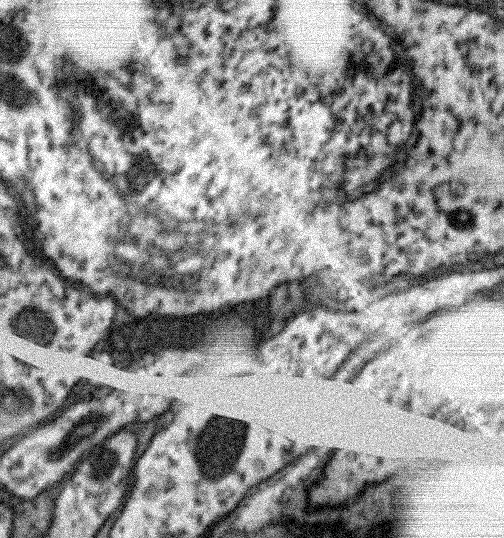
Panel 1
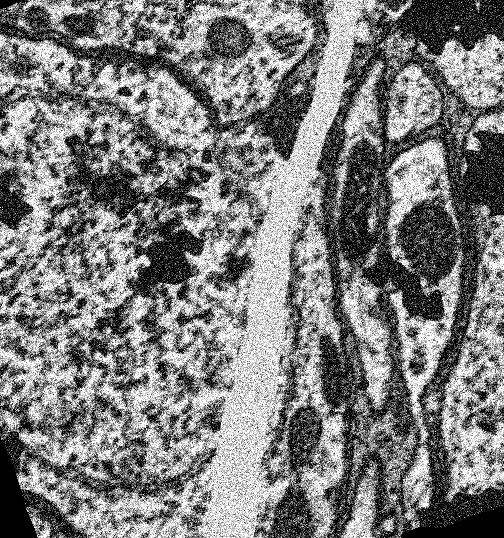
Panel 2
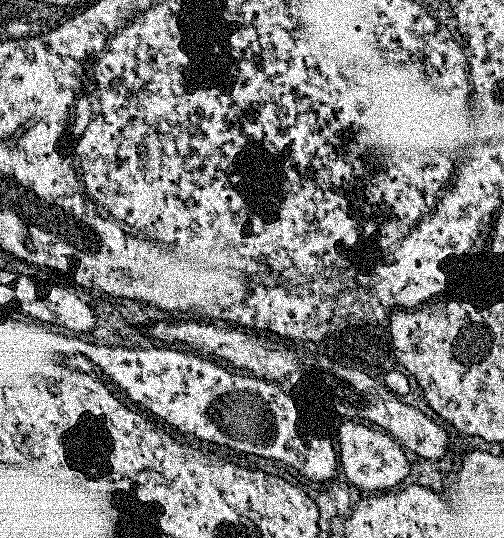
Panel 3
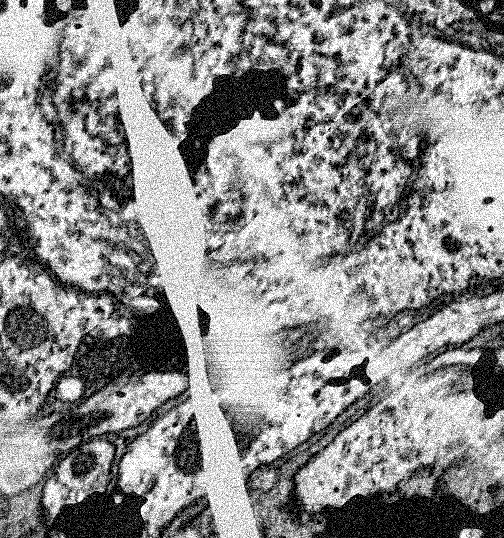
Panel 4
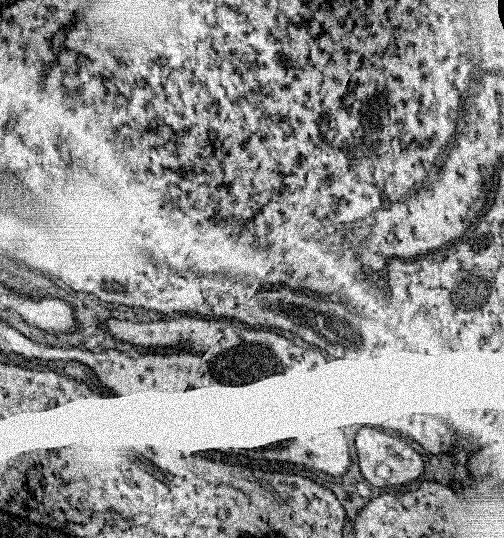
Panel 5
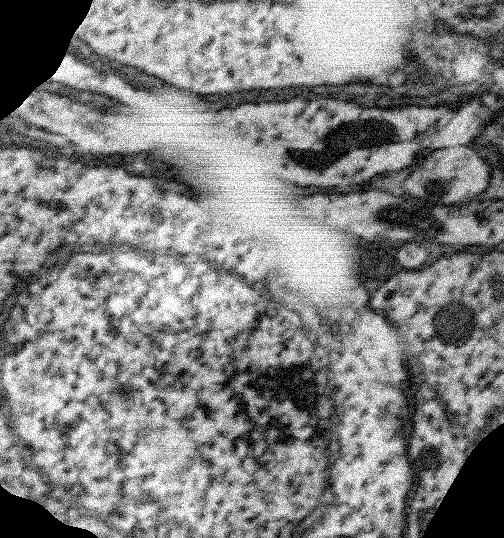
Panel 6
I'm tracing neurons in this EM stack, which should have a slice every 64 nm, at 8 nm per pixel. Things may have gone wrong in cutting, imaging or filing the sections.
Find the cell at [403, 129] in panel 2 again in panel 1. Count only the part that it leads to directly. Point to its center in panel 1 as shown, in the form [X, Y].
[90, 496]

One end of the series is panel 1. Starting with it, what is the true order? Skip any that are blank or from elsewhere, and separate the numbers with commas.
1, 4, 6, 3, 5, 2

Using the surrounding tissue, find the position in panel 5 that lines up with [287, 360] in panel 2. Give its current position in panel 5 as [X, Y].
[155, 258]

